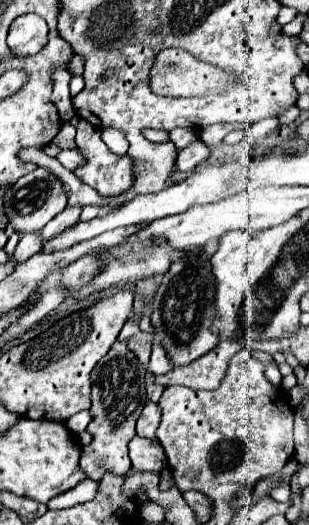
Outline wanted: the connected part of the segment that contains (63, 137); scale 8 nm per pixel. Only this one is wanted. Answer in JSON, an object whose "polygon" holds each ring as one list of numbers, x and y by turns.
{"polygon":[[64,123,64,125,62,125,62,131,54,137,52,143,56,143,60,149,76,149,76,141,74,141,74,137,76,137,74,127,72,127,70,123]]}

